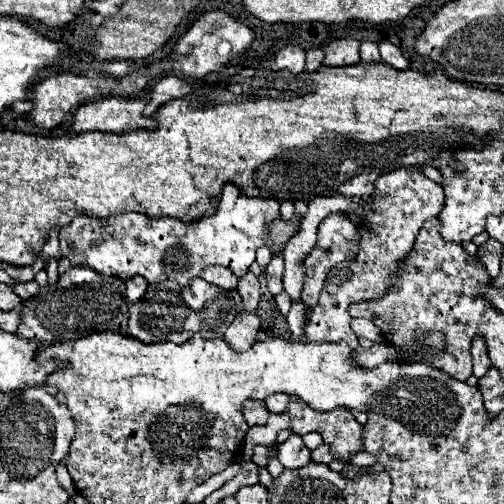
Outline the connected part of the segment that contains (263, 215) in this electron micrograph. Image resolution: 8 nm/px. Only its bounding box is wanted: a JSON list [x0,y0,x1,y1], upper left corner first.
[60,184,280,286]

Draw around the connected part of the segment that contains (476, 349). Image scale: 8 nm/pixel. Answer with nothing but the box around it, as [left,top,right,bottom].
[472,336,492,378]

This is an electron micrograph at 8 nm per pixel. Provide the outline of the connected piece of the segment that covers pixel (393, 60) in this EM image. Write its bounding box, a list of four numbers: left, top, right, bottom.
[380,40,408,68]

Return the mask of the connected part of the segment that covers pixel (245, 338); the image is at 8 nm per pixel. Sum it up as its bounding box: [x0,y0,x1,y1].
[224,312,260,352]

